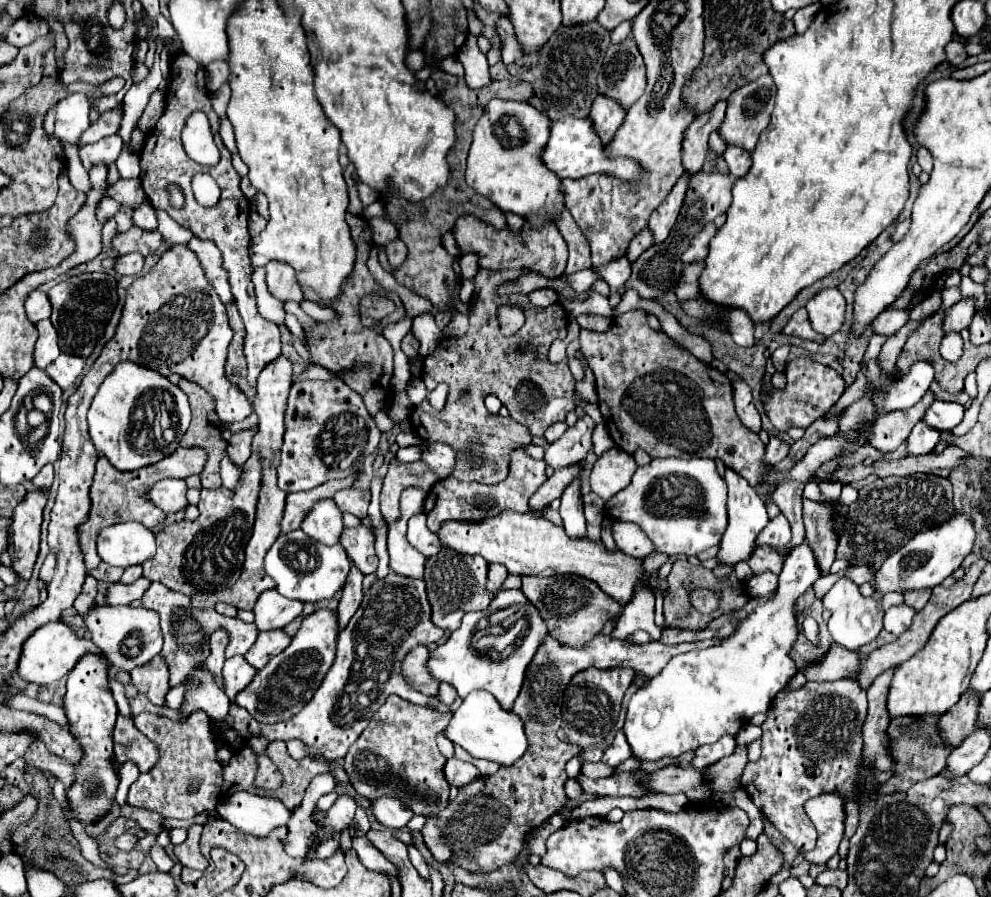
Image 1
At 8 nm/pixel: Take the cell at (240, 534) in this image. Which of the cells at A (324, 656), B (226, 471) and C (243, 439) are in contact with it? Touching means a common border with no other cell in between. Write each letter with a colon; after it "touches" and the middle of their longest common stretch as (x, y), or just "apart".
A: apart
B: touches (237, 482)
C: touches (247, 459)

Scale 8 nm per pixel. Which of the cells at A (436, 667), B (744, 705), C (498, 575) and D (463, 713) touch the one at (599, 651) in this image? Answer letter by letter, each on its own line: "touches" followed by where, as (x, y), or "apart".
A: touches (526, 669)
B: touches (682, 653)
C: apart
D: touches (525, 737)

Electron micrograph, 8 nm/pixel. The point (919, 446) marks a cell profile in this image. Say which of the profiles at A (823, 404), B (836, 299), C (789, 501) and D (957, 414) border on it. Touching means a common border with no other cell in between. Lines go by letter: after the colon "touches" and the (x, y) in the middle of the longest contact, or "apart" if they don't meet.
A: apart
B: apart
C: apart
D: touches (931, 425)

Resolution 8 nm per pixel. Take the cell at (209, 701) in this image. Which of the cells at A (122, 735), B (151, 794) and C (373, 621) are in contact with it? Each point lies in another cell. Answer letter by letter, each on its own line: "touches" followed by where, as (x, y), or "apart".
A: apart
B: touches (200, 710)
C: touches (226, 715)

